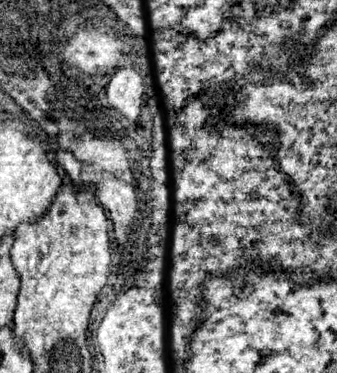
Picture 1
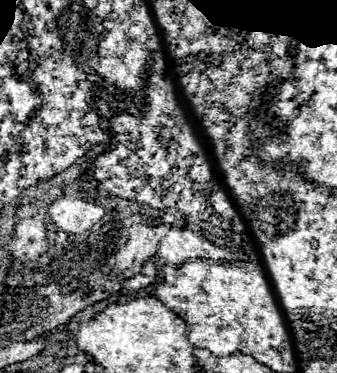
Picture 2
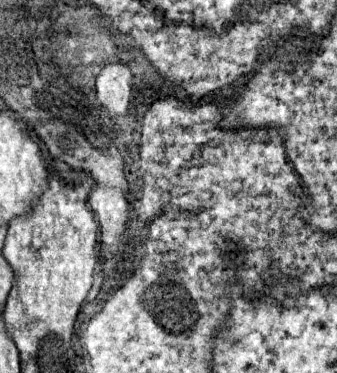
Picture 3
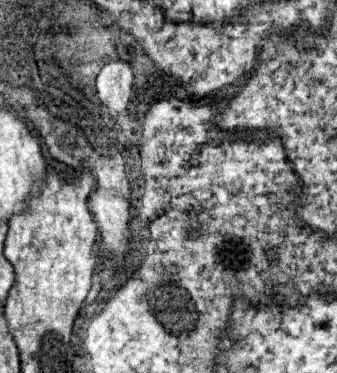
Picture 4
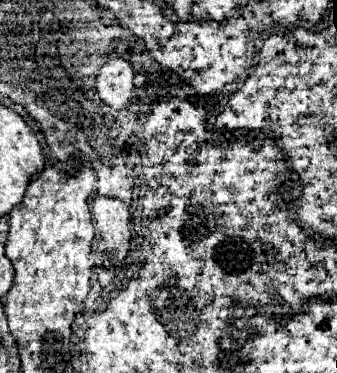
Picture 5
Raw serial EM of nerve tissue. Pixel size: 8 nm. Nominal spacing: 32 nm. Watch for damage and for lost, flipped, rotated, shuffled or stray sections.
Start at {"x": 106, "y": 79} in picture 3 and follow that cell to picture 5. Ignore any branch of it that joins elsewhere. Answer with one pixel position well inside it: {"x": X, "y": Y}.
{"x": 114, "y": 82}

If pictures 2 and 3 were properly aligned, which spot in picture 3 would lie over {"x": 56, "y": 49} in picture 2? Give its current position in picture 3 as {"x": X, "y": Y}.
{"x": 271, "y": 36}

